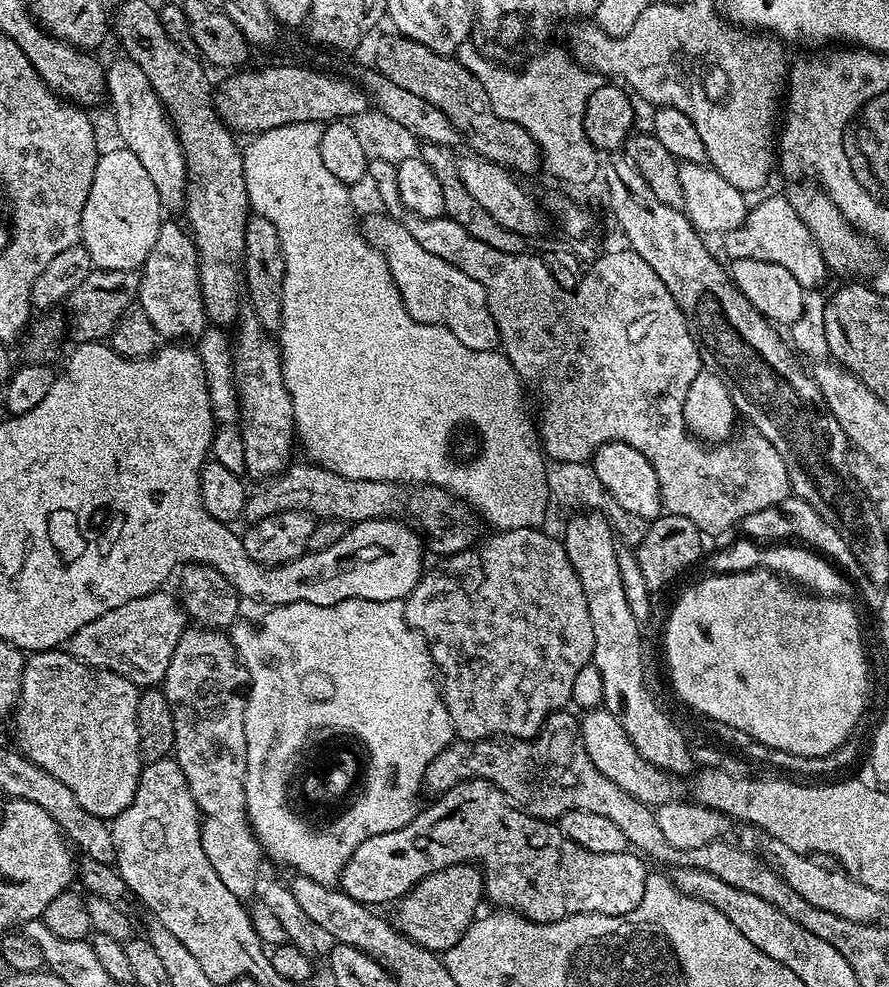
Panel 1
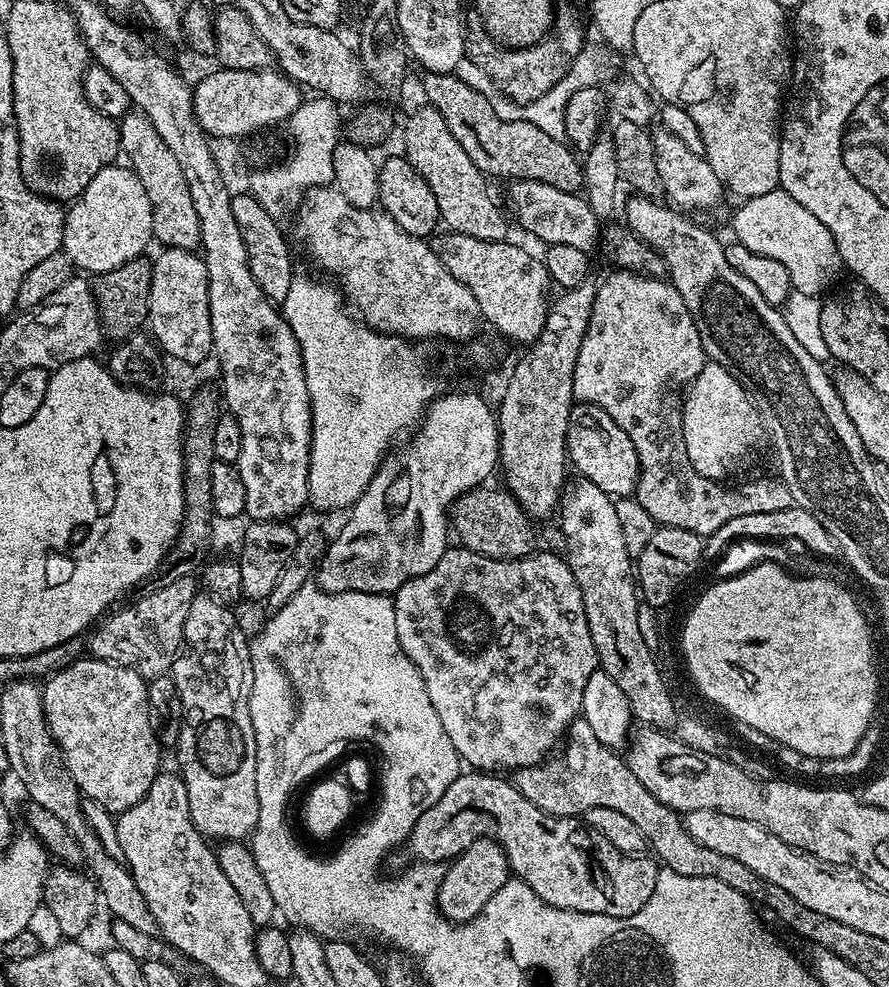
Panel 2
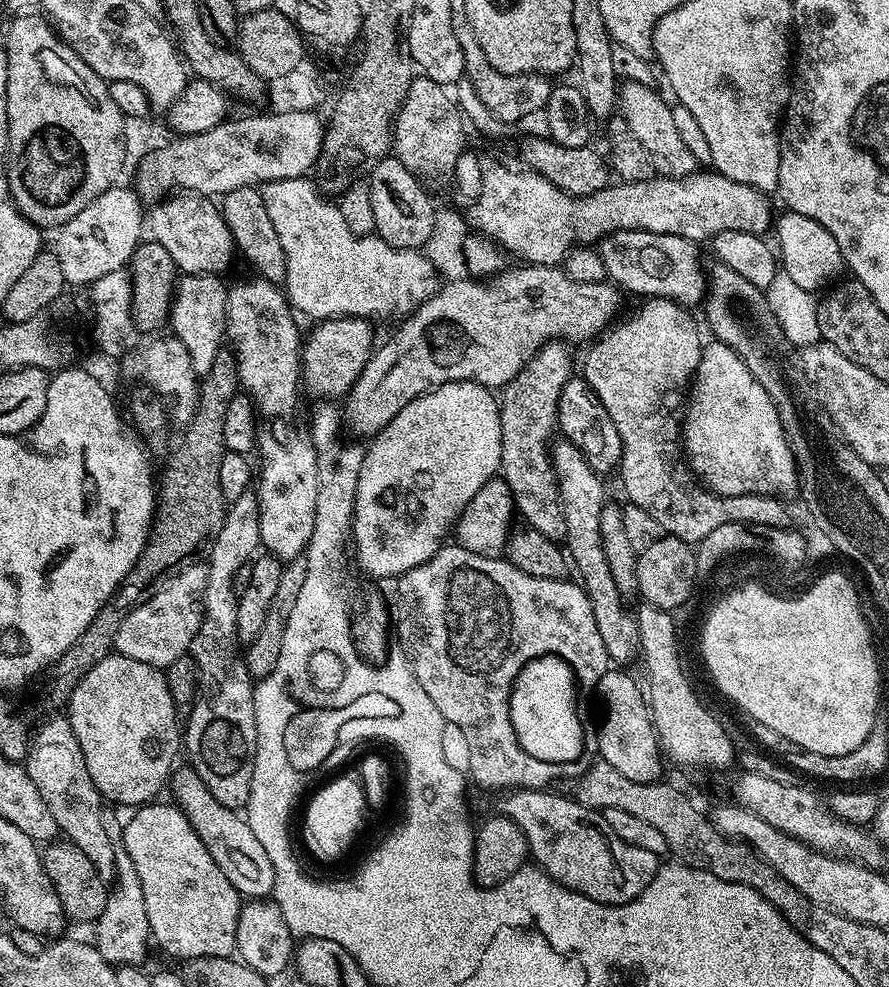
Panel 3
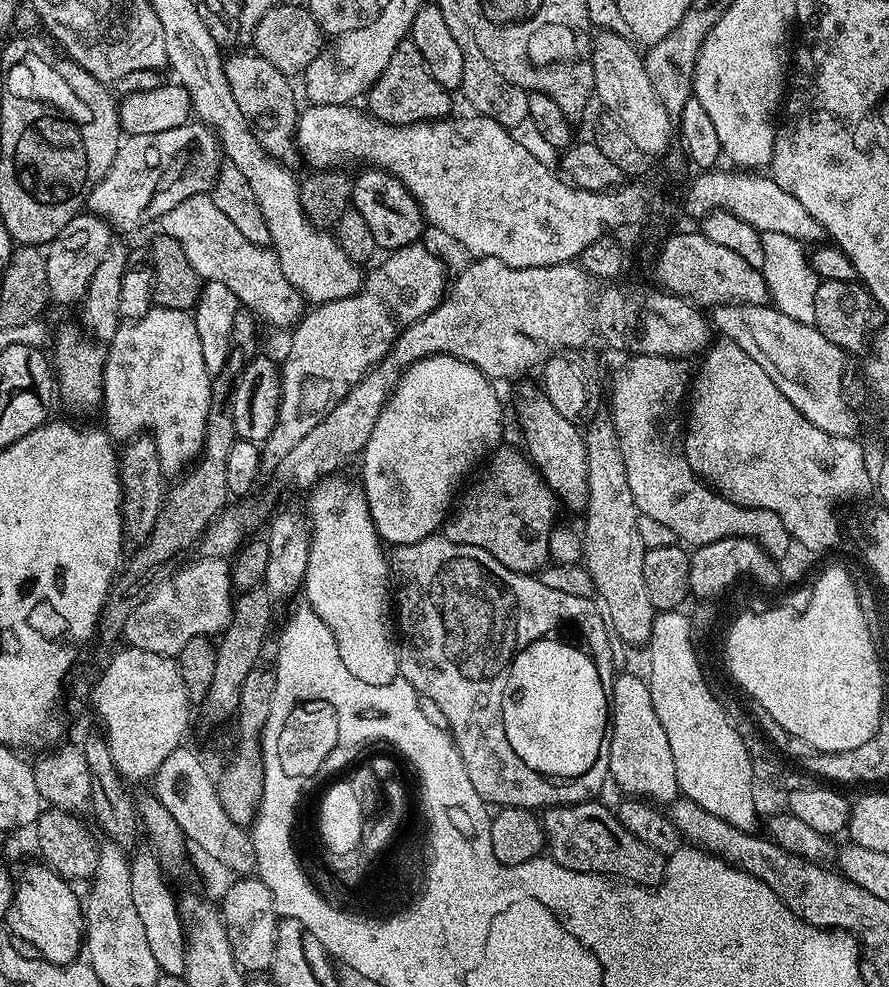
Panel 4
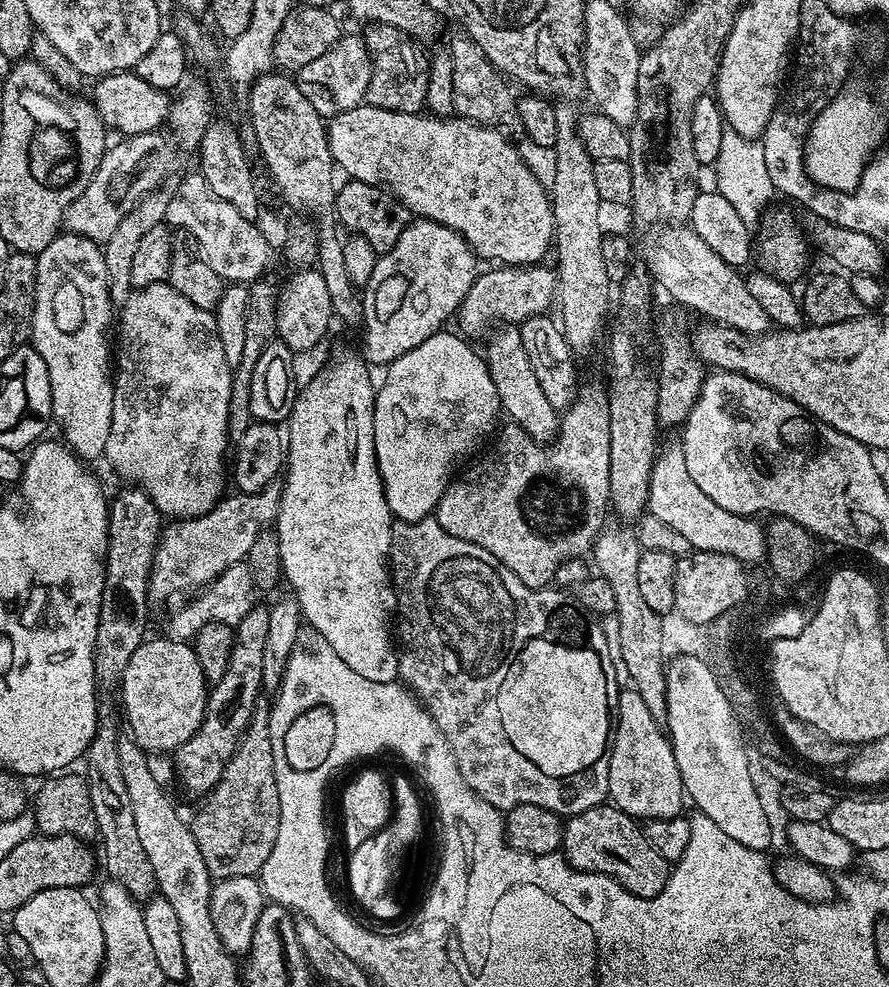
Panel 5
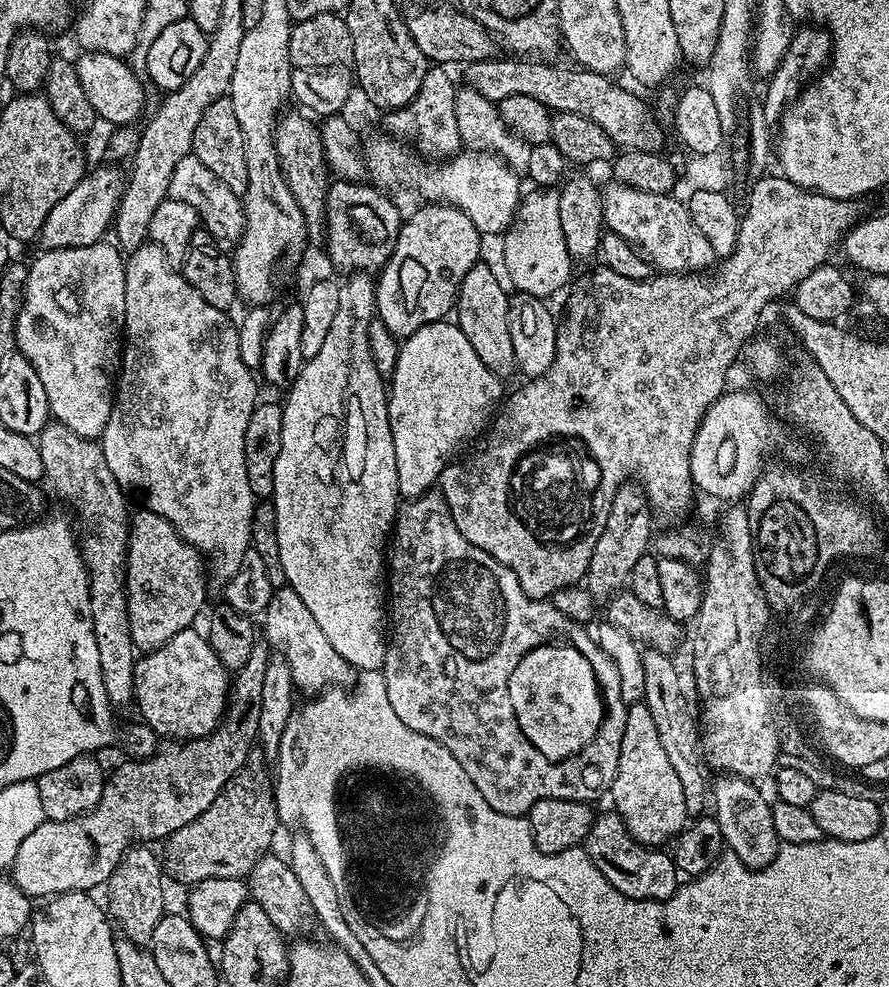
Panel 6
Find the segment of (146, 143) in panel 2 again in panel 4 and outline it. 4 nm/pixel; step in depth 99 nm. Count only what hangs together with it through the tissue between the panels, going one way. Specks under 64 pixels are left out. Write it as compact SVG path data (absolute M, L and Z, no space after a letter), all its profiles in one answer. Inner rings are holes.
M211 195L195 196L186 198L186 202L178 202L174 210L160 217L158 224L163 232L170 234L170 238L178 242L178 246L182 246L182 250L186 250L186 258L190 258L190 266L194 266L201 281L222 282L227 288L234 290L243 307L255 313L261 321L264 319L266 323L273 324L276 328L288 330L299 321L305 311L306 301L299 290L282 274L276 253L271 247L254 246L254 242L247 241L244 235L230 223L230 218L226 218L226 214L222 214L218 206L214 206Z

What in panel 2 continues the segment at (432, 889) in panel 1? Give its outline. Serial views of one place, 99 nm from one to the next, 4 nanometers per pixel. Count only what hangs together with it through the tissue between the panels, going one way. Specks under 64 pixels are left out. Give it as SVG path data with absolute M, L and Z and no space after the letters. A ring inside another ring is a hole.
M476 840L445 867L436 905L453 924L465 924L480 913L482 906L486 906L486 902L490 902L490 898L502 890L509 878L508 859L500 843L496 840Z

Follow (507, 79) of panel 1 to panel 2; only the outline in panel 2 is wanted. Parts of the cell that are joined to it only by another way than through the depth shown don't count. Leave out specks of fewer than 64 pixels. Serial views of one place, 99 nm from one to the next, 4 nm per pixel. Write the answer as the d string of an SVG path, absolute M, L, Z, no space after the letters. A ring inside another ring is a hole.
M595 43L586 45L576 57L574 55L571 57L568 71L564 73L563 78L554 87L546 90L546 94L542 94L542 98L525 105L515 104L508 97L502 95L490 82L486 70L482 70L482 66L478 66L473 60L466 58L462 62L458 62L454 75L464 82L466 86L478 90L478 94L486 97L494 106L498 118L503 120L524 119L526 122L538 126L538 130L546 130L546 134L550 134L550 138L564 140L564 114L566 112L566 102L570 102L570 94L574 94L574 90L579 88L607 85L609 82L615 81L622 72L620 71L621 53L615 52L609 44Z

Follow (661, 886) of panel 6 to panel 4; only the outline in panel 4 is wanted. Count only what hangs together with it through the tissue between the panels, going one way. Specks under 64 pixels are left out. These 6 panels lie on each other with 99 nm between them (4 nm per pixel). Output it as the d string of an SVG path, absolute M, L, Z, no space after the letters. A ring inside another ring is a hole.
M600 802L561 804L543 813L547 855L575 872L595 872L637 886L658 886L666 875L666 857L630 834L611 807L596 803Z

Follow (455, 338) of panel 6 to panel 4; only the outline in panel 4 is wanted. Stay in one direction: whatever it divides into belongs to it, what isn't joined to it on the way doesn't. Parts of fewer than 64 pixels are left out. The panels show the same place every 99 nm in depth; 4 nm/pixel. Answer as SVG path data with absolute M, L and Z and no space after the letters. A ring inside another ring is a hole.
M427 356L418 362L414 362L400 375L400 381L396 383L392 396L384 403L382 414L378 414L378 422L374 422L374 430L370 430L370 438L366 442L362 453L362 461L364 460L364 480L362 479L364 497L368 503L370 518L374 522L376 532L385 545L413 544L422 538L441 531L444 521L448 519L454 507L458 489L465 483L464 475L472 467L475 469L501 443L500 435L504 432L504 412L500 409L500 396L496 393L496 388L497 385L484 376L482 370L470 366L470 362L462 362L453 356Z

